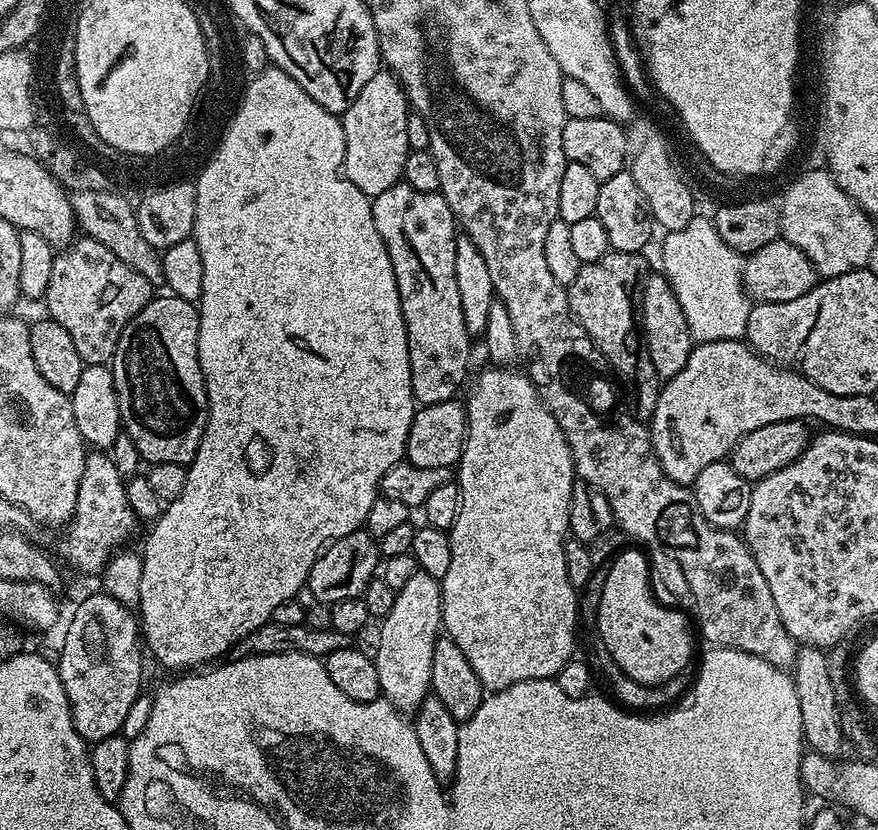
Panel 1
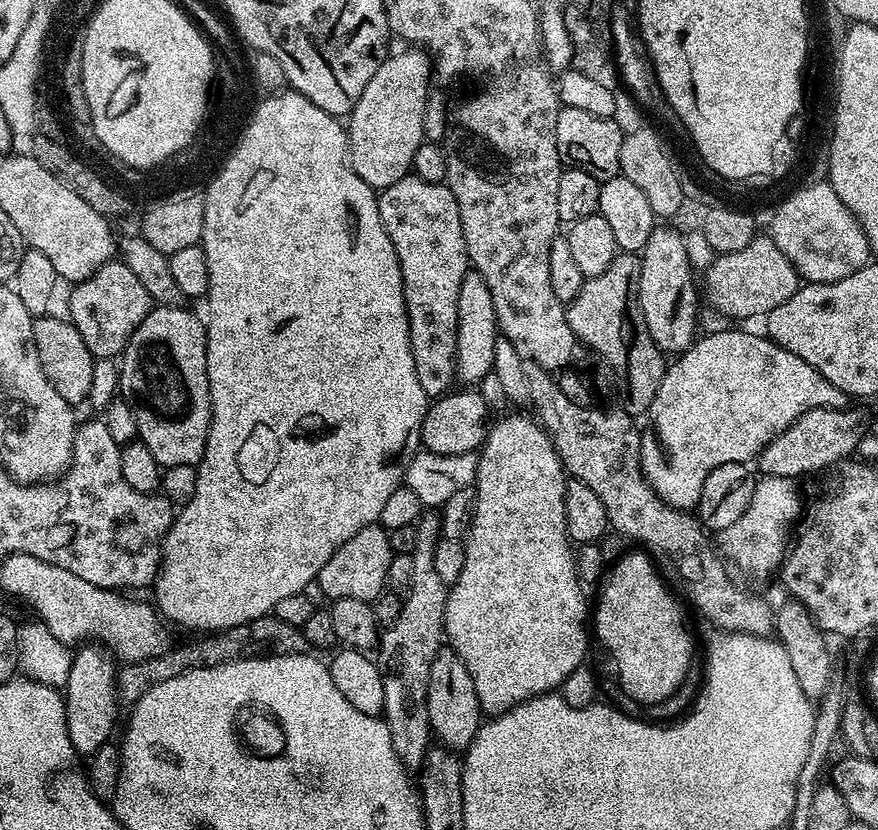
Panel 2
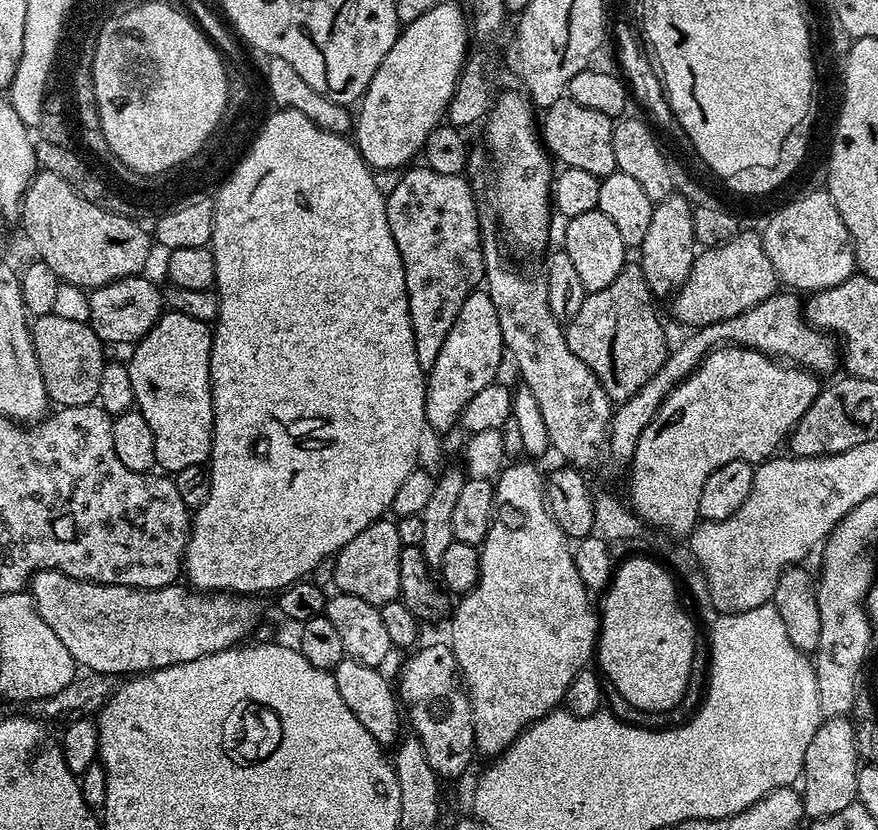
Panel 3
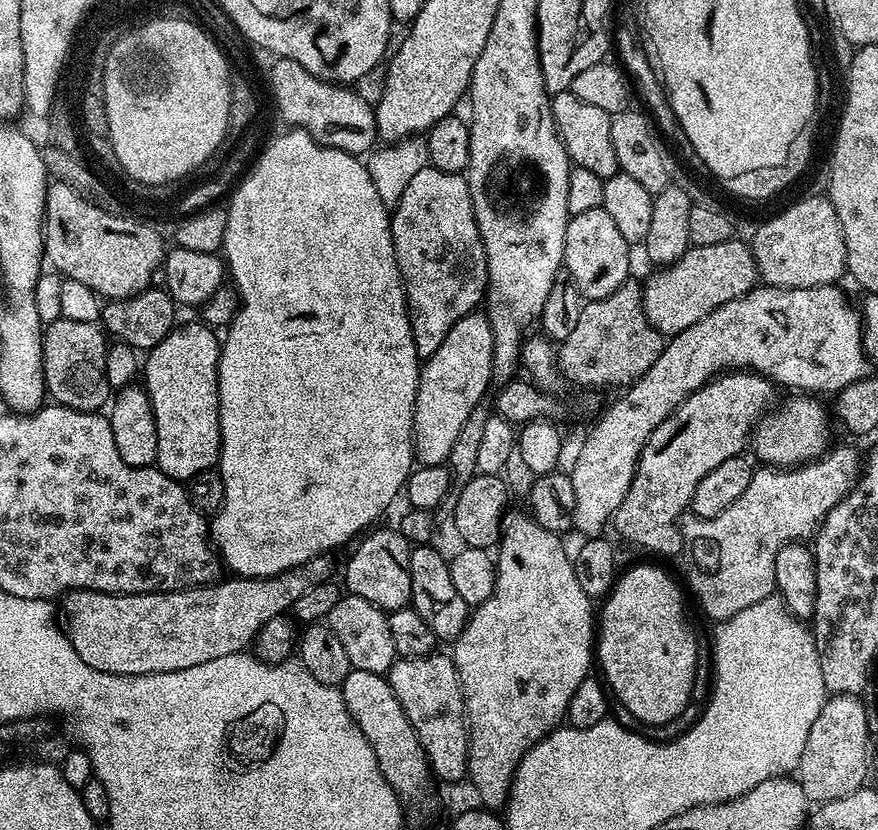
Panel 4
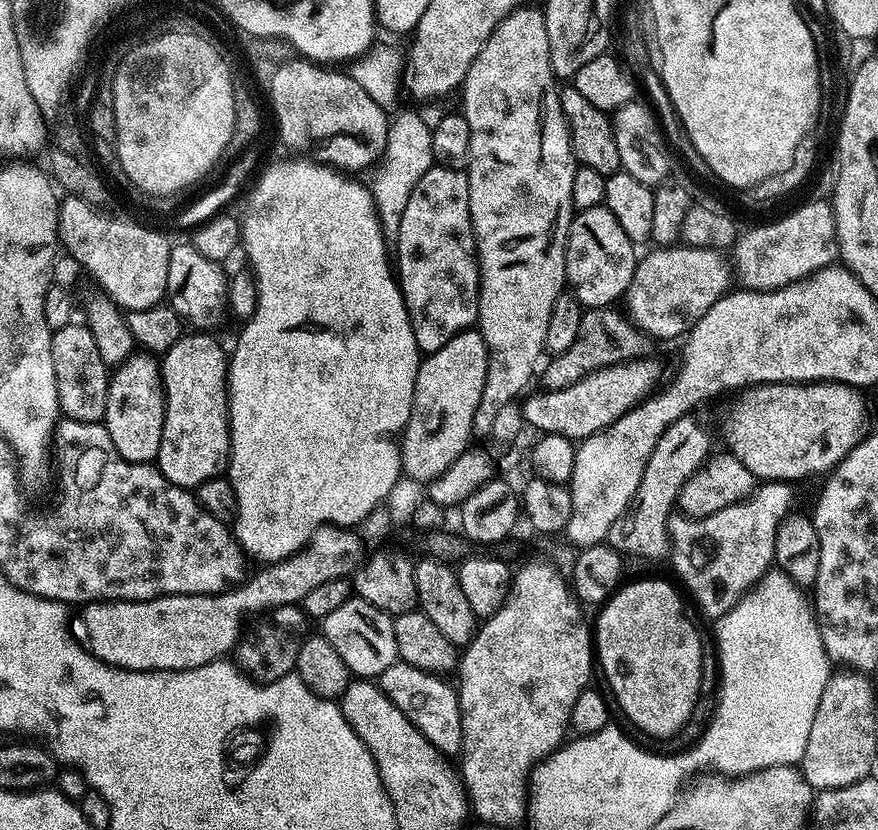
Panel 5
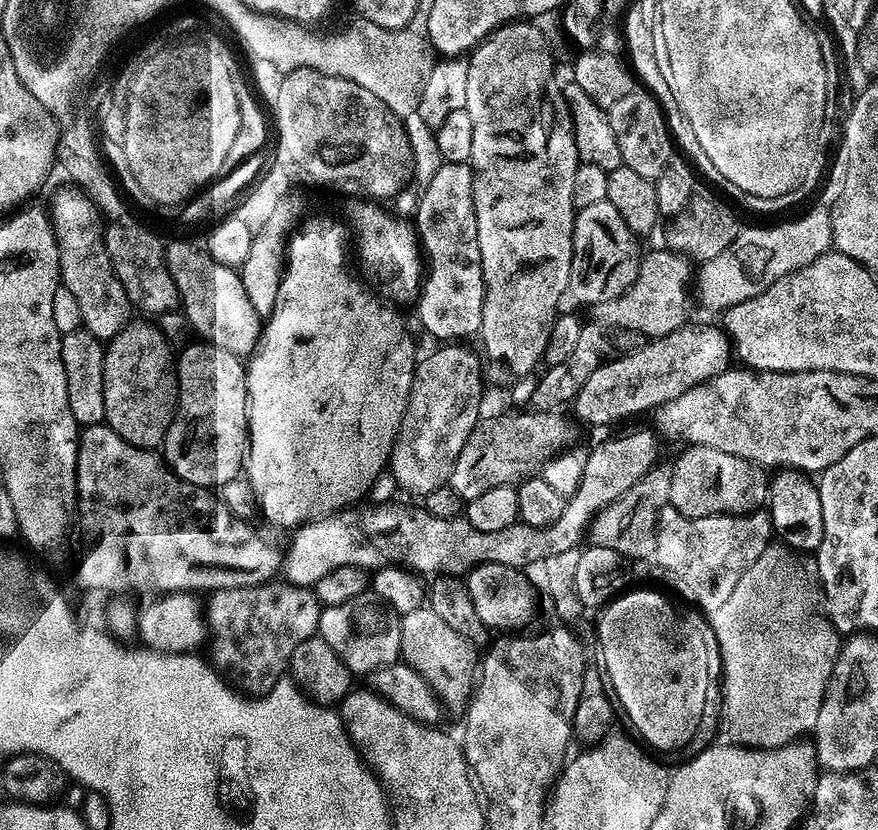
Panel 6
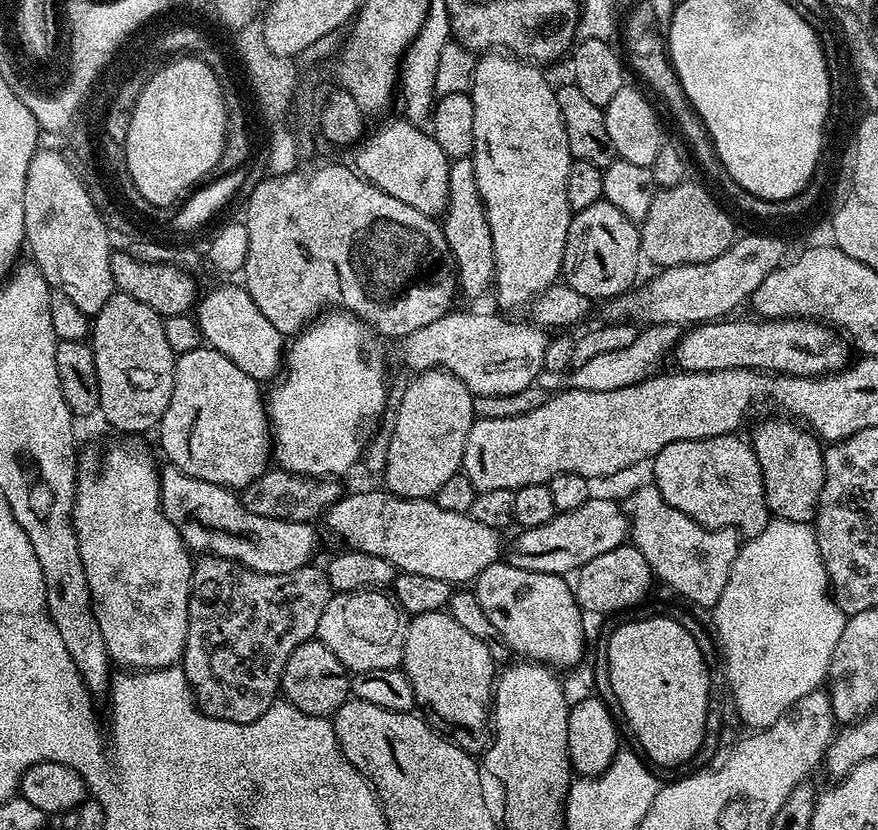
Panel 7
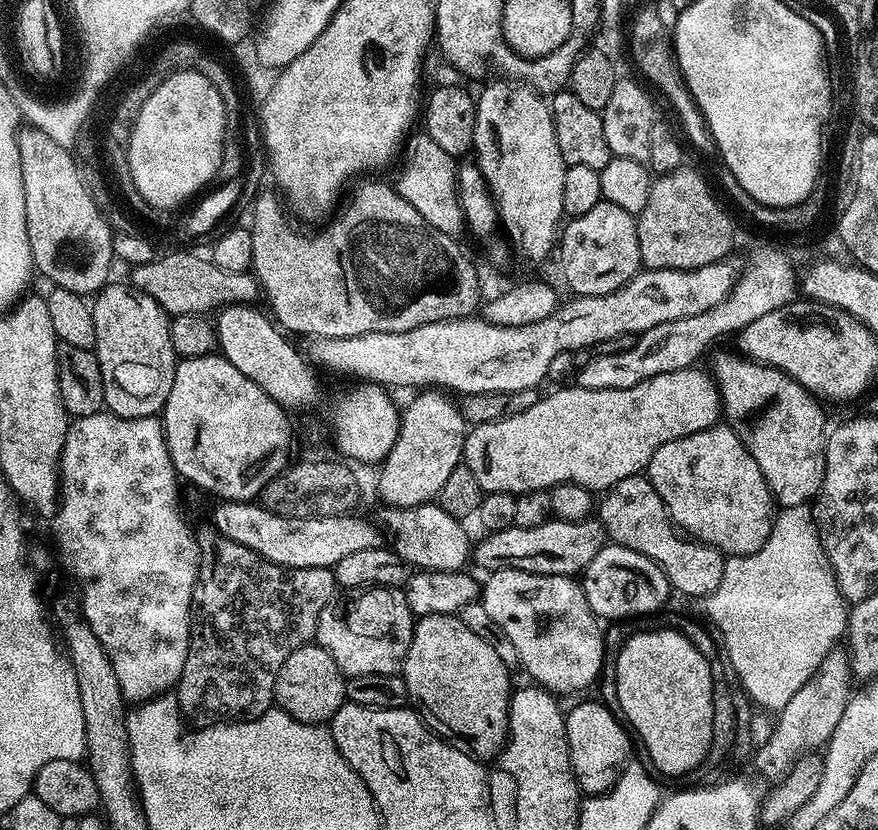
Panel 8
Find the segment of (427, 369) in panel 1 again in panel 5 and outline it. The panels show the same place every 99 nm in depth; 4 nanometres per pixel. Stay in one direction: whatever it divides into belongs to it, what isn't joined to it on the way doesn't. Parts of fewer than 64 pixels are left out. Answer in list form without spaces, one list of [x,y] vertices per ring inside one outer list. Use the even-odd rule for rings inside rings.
[[[433,166],[418,179],[418,184],[407,199],[406,210],[403,211],[402,222],[394,241],[394,260],[398,265],[400,293],[404,295],[404,305],[410,314],[414,338],[424,354],[446,346],[450,338],[471,329],[480,315],[480,262],[470,218],[468,174],[467,171],[460,169],[459,172],[456,168],[459,167]]]

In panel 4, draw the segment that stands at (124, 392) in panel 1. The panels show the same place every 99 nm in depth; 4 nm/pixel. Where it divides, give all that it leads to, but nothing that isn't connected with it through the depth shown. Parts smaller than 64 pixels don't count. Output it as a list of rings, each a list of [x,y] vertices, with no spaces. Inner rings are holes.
[[[203,322],[184,324],[173,328],[172,333],[158,346],[147,349],[146,359],[142,364],[143,387],[152,403],[152,413],[156,419],[158,434],[158,450],[155,467],[165,472],[172,480],[181,482],[191,481],[201,474],[207,473],[208,467],[215,465],[220,459],[220,349],[222,340],[213,329]]]

